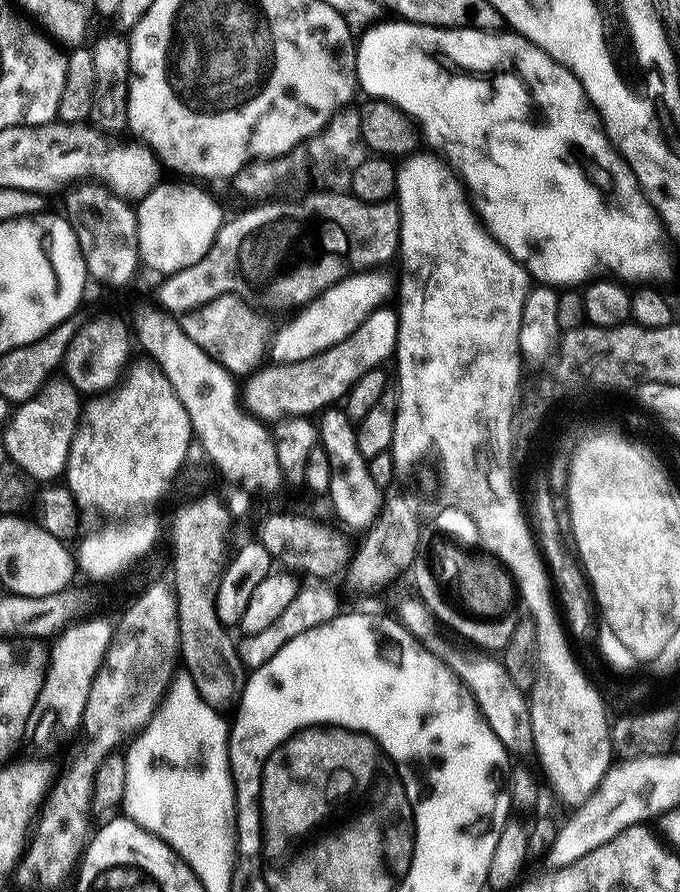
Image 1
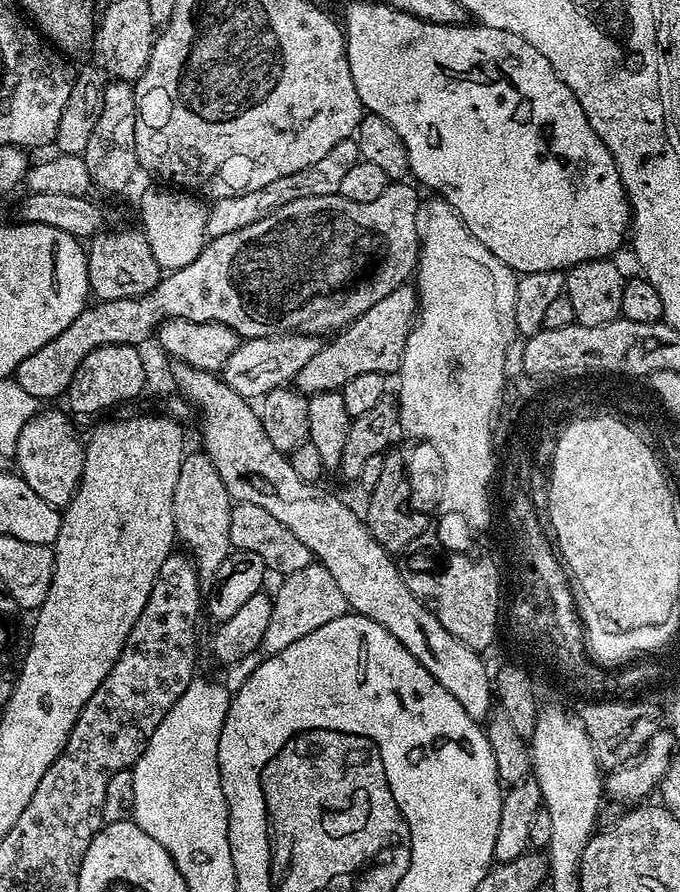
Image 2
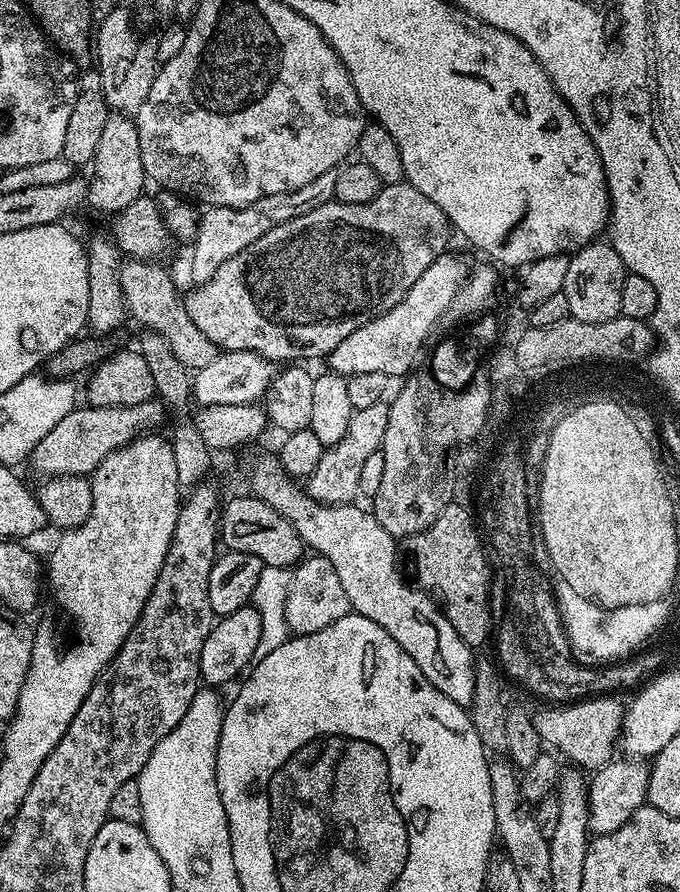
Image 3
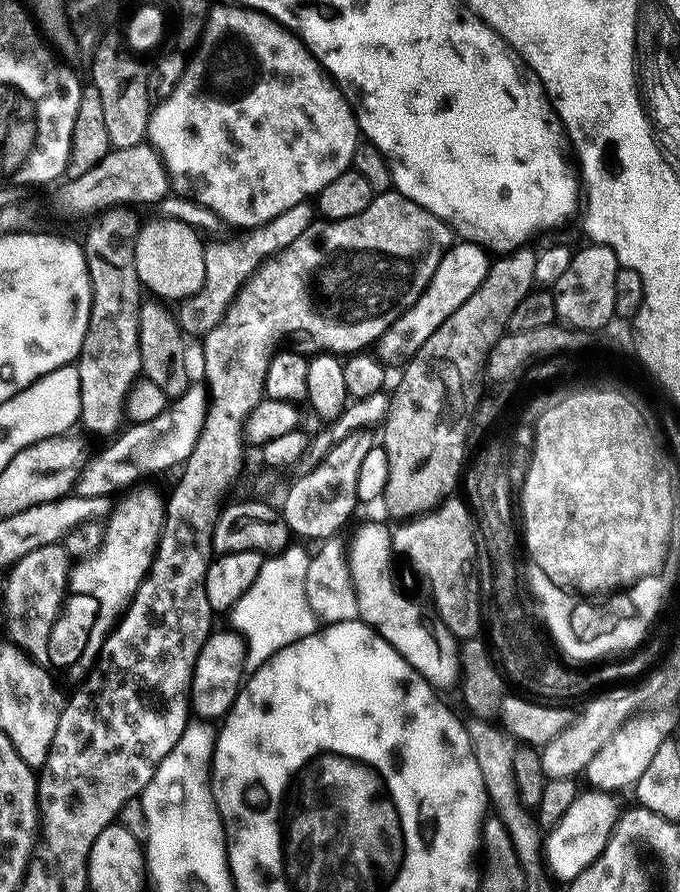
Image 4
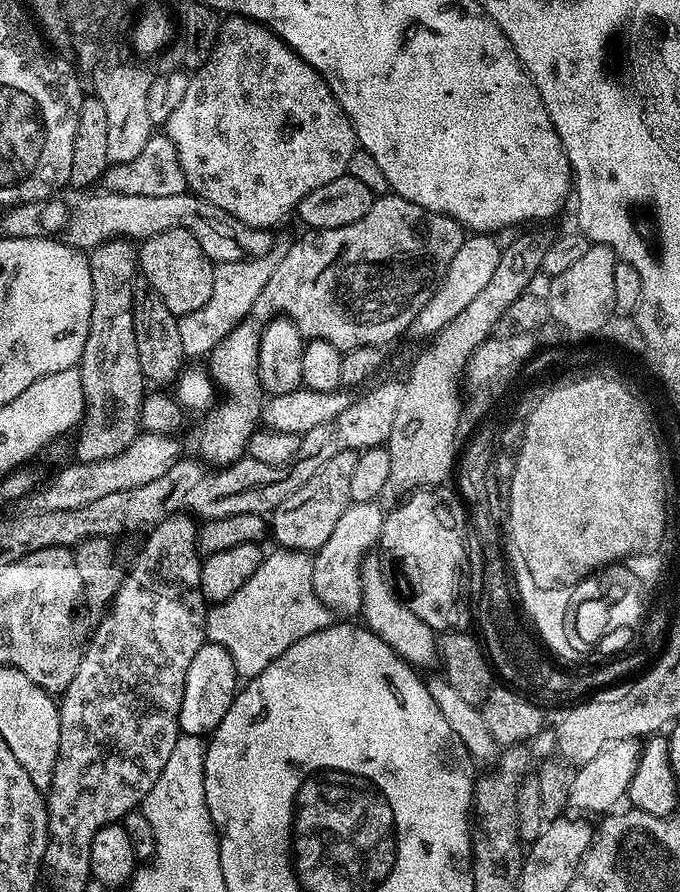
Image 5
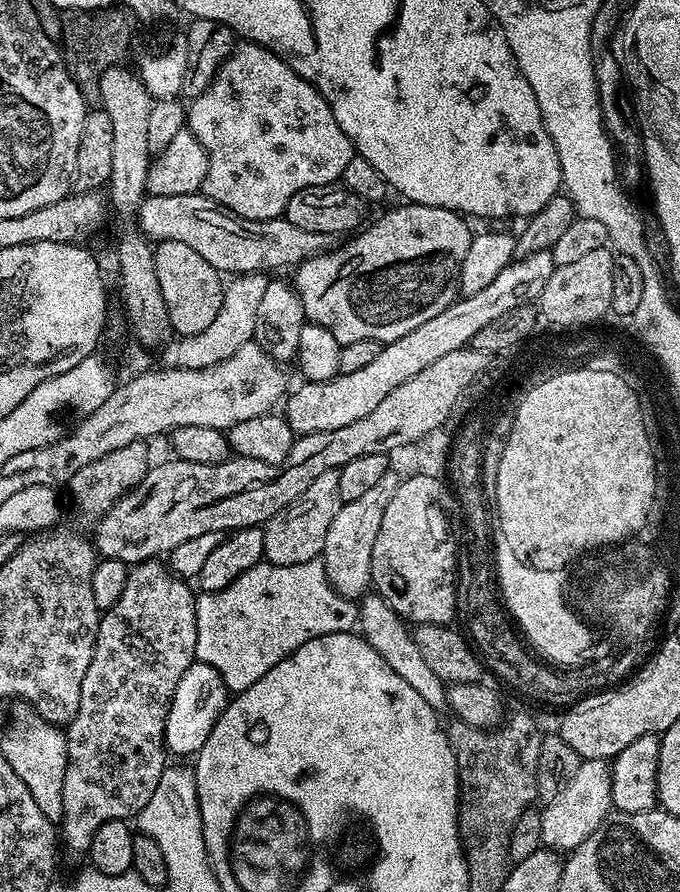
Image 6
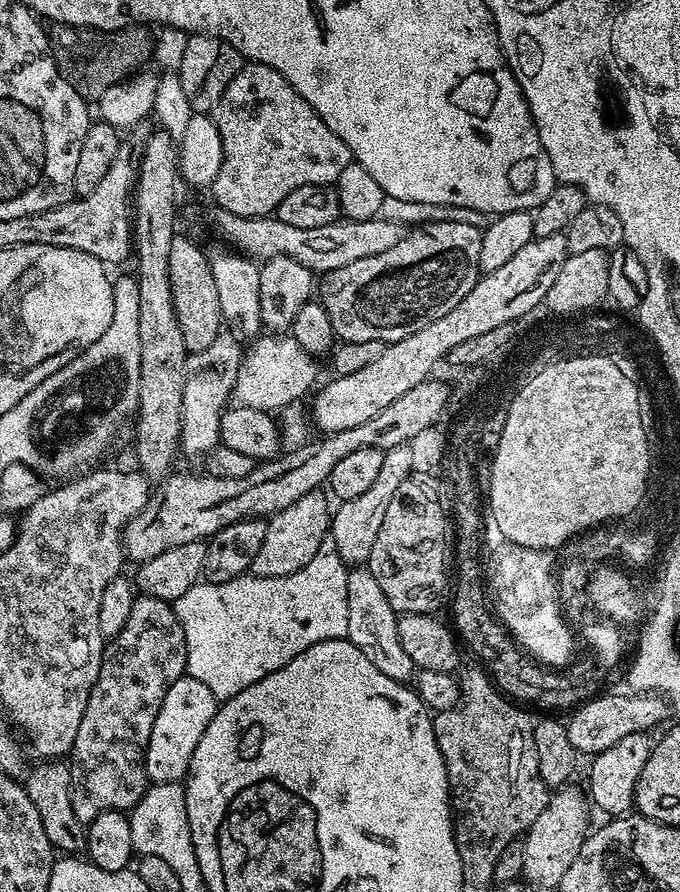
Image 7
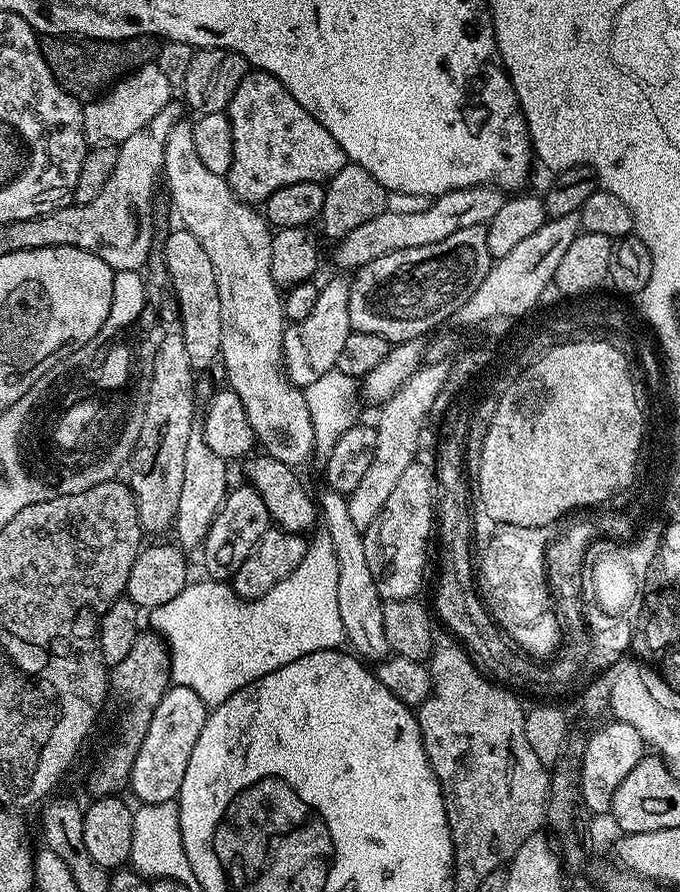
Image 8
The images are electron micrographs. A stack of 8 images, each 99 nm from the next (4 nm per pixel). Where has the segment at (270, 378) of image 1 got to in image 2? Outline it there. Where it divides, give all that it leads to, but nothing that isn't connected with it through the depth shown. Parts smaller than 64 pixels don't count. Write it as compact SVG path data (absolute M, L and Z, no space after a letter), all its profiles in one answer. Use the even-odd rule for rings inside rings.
M411 283L398 286L398 290L374 302L374 306L366 310L366 314L352 321L347 328L337 331L329 339L333 339L329 344L327 341L321 346L318 354L314 354L314 358L310 358L306 366L302 366L294 381L295 387L305 394L334 392L343 388L346 382L350 382L350 378L358 374L395 373L399 369L406 338L417 312L418 297L415 287Z

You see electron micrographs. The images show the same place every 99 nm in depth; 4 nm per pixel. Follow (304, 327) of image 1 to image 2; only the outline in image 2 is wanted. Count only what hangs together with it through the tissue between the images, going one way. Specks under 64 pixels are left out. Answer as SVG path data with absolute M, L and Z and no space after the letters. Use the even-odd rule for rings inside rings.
M285 334L241 341L223 366L223 382L247 400L263 397L272 389L291 385L321 346L321 337L316 334Z

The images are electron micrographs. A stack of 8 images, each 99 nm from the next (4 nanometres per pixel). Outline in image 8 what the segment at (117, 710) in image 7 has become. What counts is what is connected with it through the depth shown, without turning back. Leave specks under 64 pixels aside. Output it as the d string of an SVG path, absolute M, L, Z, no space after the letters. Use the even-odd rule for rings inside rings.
M155 634L137 635L134 646L130 646L130 654L122 658L122 662L111 665L110 696L114 701L124 704L120 708L120 717L116 720L116 740L108 744L108 749L100 756L100 761L92 768L88 776L88 788L93 797L114 796L129 787L128 779L134 766L134 758L142 746L142 738L146 738L146 730L150 726L152 712L162 702L168 692L170 681L174 676L172 656L168 646Z

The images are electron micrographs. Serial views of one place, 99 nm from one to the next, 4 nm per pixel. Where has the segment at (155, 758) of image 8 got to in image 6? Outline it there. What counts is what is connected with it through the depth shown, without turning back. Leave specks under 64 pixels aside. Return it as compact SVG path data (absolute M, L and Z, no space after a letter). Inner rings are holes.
M199 662L192 663L182 674L172 695L172 705L168 707L164 731L165 749L171 755L173 752L176 758L195 757L196 753L202 750L206 738L210 738L210 730L214 730L229 699L229 690L224 685L224 680L218 674L218 670L214 670L214 666Z

